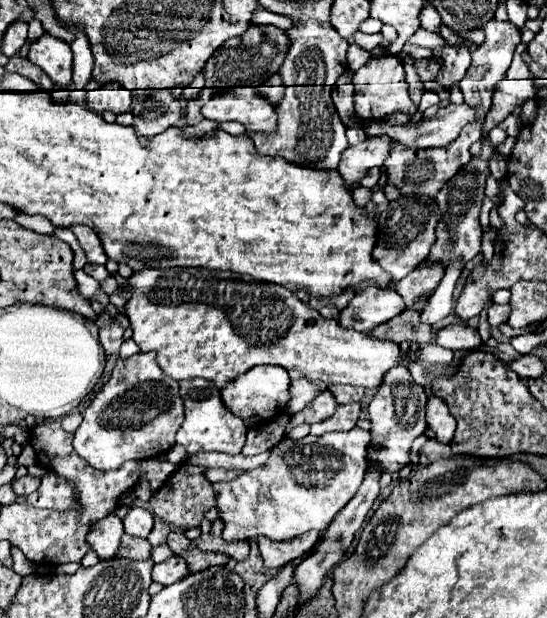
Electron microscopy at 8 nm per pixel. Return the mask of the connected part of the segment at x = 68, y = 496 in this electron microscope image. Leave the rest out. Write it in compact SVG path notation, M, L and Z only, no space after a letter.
M48 472L42 478L40 488L28 496L28 502L32 506L40 506L40 508L52 508L52 510L70 510L70 508L78 508L78 498L74 492L74 484L70 484L70 480Z

